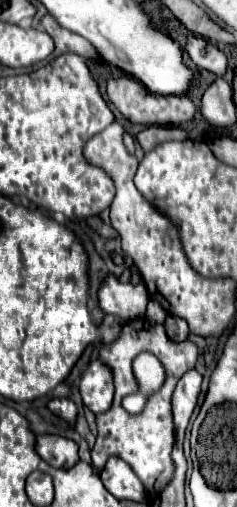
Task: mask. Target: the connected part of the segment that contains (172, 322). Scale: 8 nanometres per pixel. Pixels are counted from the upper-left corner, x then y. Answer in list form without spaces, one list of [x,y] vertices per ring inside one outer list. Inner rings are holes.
[[[168,316],[166,322],[164,322],[164,328],[166,328],[168,338],[174,340],[174,342],[180,342],[180,340],[186,340],[188,338],[188,324],[182,318]]]

